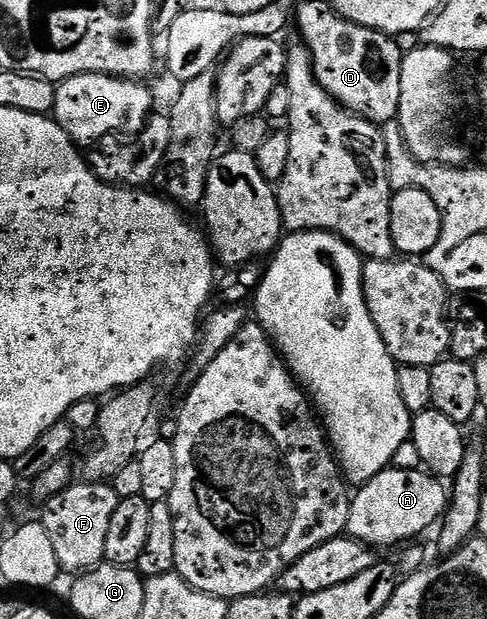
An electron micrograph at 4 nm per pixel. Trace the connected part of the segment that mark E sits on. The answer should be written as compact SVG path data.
M80 74L65 78L62 82L56 83L57 95L52 117L75 144L82 144L81 142L96 144L103 136L118 132L122 135L134 134L144 128L145 122L155 110L153 94L144 86L145 84L144 81L122 78L116 74Z

